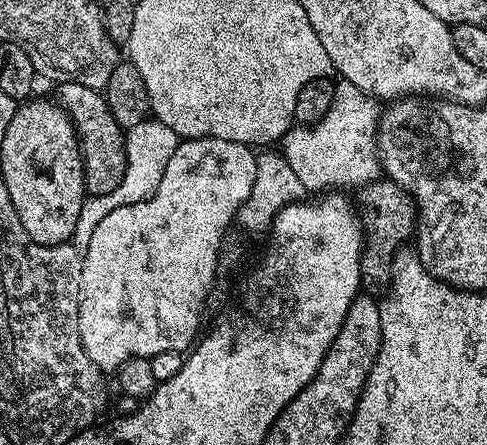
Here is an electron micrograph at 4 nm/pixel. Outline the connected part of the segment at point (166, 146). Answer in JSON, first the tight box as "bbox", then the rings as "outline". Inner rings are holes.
{"bbox":[72,116,179,251],"outline":[[[150,116],[135,124],[125,135],[125,151],[127,152],[127,172],[123,172],[123,180],[119,180],[119,188],[115,192],[107,192],[107,196],[86,197],[83,208],[79,212],[79,220],[73,229],[72,245],[78,250],[85,251],[91,244],[91,232],[95,232],[95,224],[107,216],[107,212],[115,212],[115,208],[123,208],[127,204],[139,204],[147,200],[159,188],[159,180],[163,180],[163,172],[167,172],[167,160],[175,152],[179,139],[167,124],[157,121]]]}

